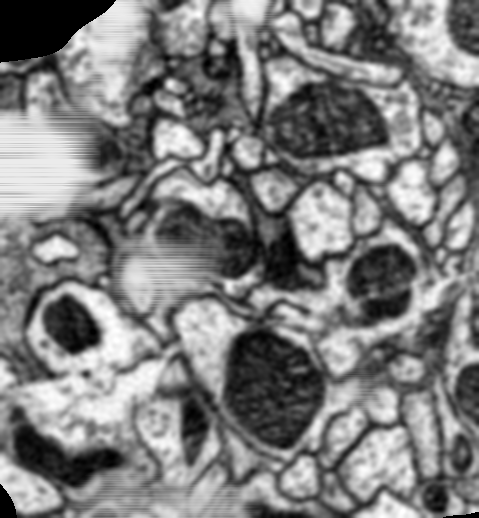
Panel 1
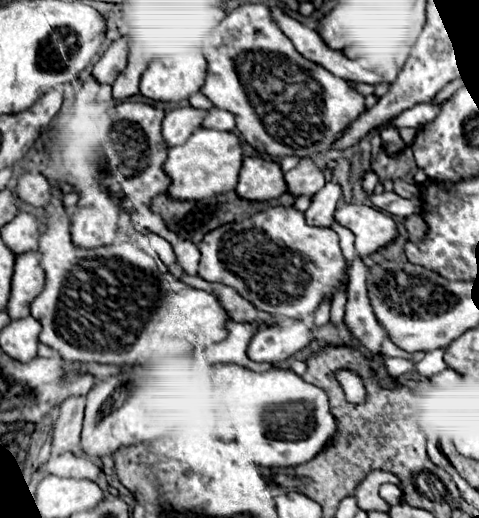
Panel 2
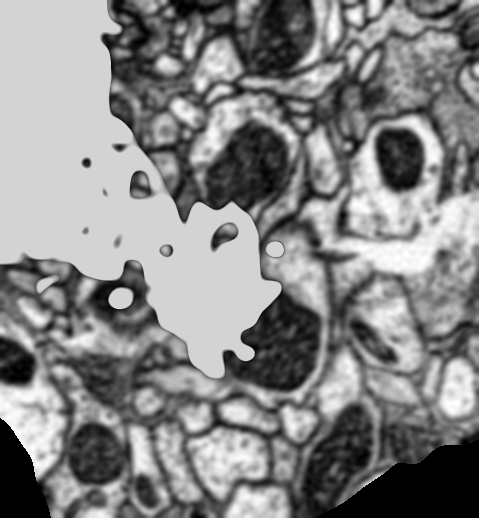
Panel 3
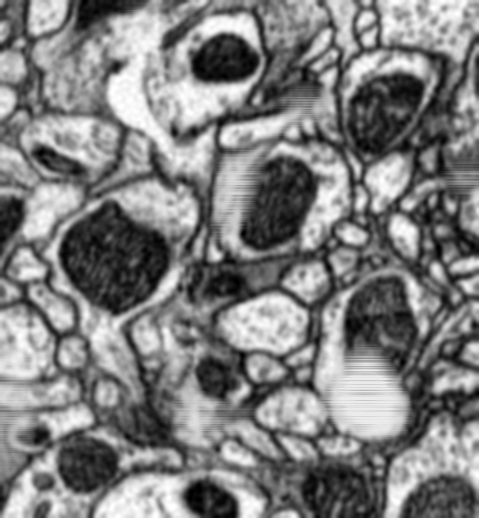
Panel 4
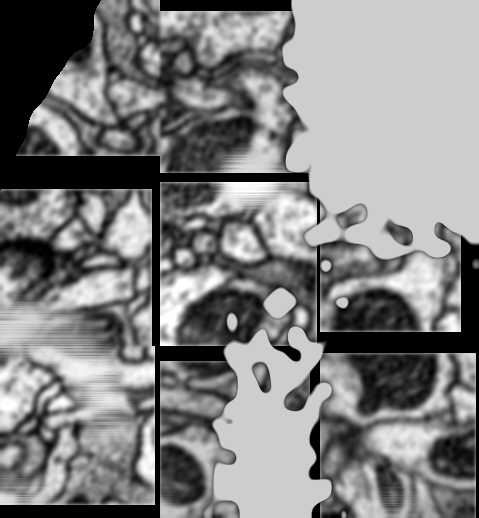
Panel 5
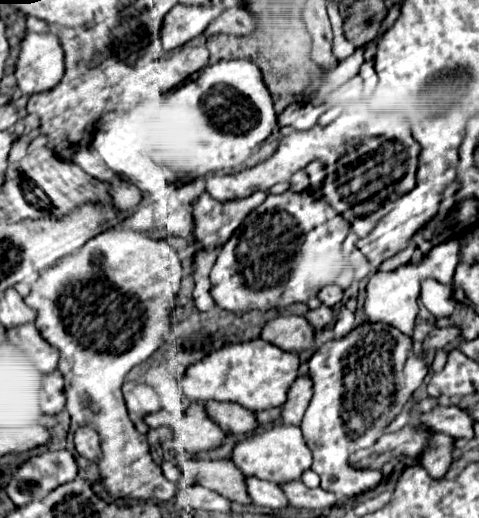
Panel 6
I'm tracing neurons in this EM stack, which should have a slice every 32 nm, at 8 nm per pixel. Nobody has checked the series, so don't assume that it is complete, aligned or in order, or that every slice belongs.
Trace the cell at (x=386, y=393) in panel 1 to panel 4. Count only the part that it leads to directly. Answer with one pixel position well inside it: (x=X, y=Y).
(x=73, y=352)

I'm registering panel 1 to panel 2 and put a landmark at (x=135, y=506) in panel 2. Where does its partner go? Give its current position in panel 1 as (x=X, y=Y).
(x=98, y=494)

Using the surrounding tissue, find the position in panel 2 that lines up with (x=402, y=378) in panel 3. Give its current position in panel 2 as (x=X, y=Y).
(x=74, y=441)

